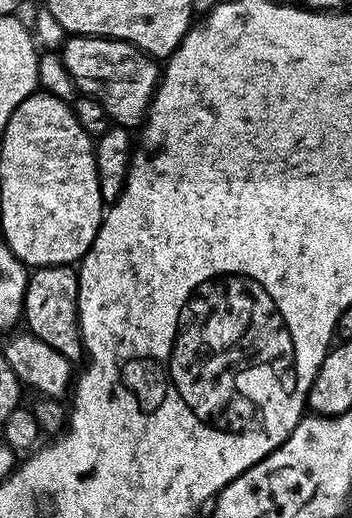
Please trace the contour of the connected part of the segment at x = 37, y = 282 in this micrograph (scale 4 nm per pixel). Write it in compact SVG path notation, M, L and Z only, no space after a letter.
M42 265L31 270L24 296L24 316L27 332L33 333L42 343L50 343L54 351L62 351L69 361L76 363L84 353L80 340L78 319L78 283L80 278L72 265Z

